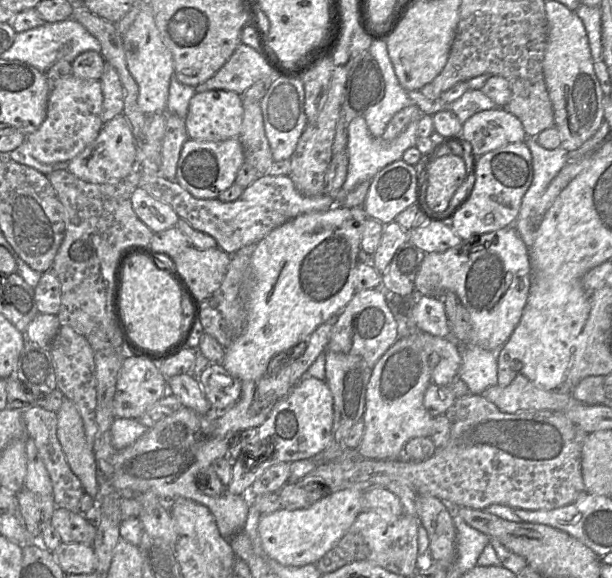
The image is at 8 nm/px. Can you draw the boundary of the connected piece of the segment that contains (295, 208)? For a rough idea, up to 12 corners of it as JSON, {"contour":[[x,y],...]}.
{"contour":[[159,169],[138,186],[229,255],[336,205],[261,174],[238,199],[196,198]]}

